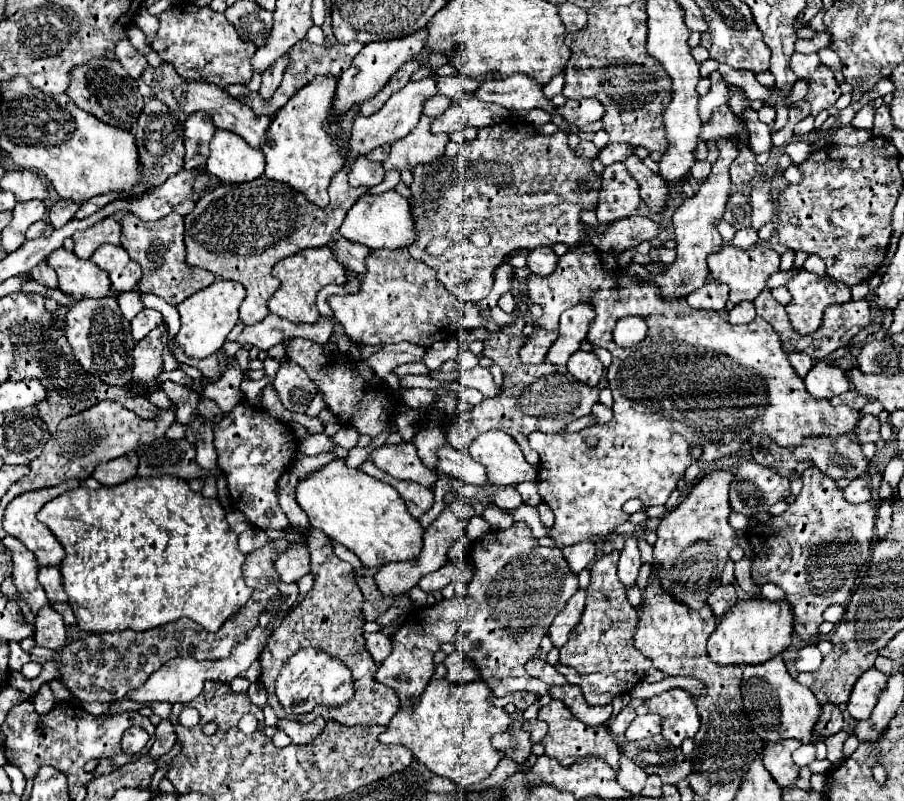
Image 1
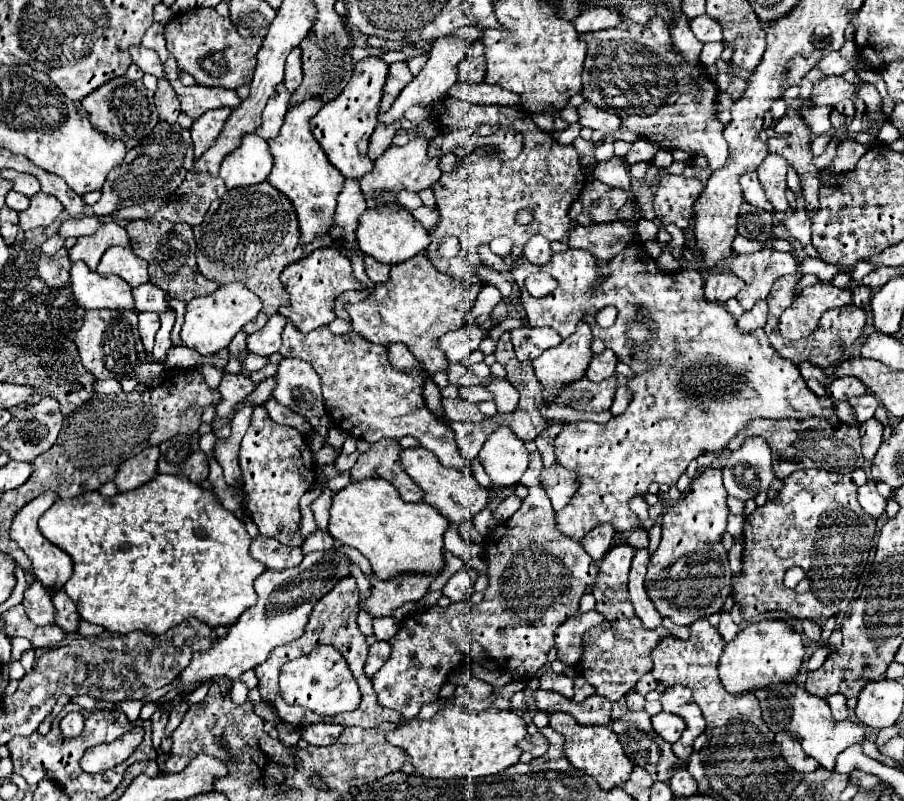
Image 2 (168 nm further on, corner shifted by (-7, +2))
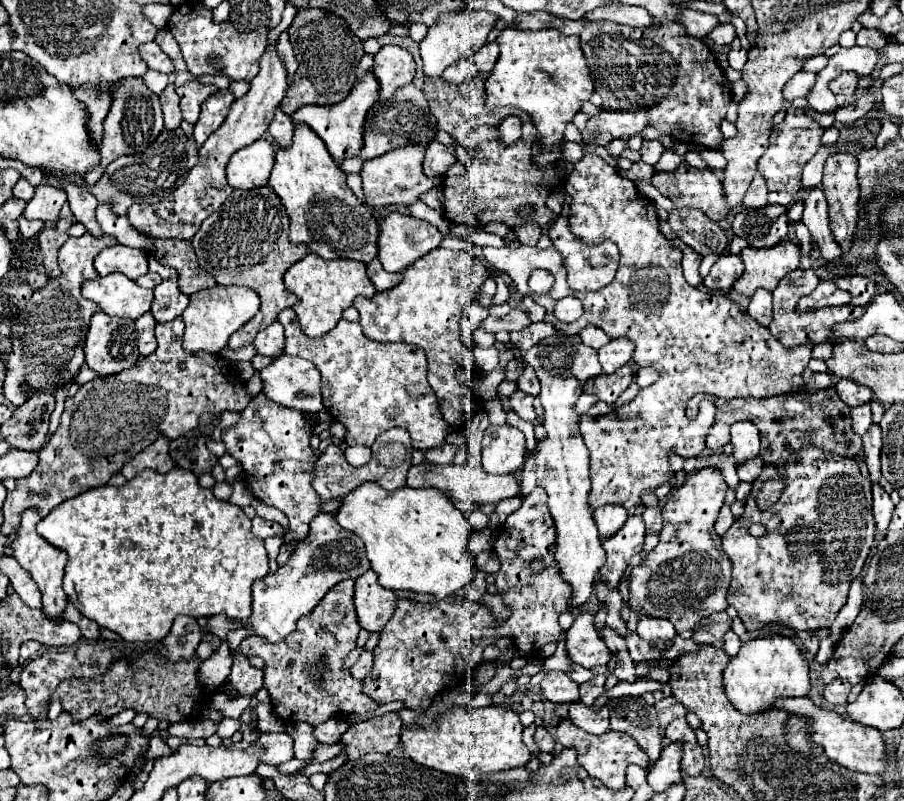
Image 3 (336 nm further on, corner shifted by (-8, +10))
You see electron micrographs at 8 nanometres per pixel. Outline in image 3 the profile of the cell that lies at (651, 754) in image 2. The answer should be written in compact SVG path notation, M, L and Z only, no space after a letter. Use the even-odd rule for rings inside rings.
M619 697L609 701L607 707L611 713L611 729L629 733L649 755L651 763L659 759L663 743L655 707L645 703L643 697Z

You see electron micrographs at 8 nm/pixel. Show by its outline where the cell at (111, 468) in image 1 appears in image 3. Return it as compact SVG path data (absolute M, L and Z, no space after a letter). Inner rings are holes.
M159 437L153 445L149 445L143 453L139 453L131 463L127 463L121 473L131 479L143 469L155 469L159 473L167 473L175 467L175 461L171 461L169 455L169 441L165 437Z

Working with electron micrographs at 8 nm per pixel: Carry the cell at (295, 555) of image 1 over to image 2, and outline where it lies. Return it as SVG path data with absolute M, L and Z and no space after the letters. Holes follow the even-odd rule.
M258 535L258 537L252 541L250 555L252 555L256 561L260 561L266 569L274 569L274 571L292 569L292 567L300 565L302 559L304 559L302 547L282 545L280 541L276 541L276 539L272 539L272 537L262 537L262 535Z

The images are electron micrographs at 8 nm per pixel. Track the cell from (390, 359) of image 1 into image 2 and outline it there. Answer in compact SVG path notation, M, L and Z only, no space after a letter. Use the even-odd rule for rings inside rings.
M466 323L464 327L450 331L438 339L438 349L446 355L450 363L460 363L470 351L474 351L482 341L482 331L478 325Z

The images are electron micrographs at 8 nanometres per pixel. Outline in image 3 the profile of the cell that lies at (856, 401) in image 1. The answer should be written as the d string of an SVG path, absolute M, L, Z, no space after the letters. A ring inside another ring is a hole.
M861 405L861 407L851 409L851 421L853 421L855 433L863 435L871 425L871 409L869 409L869 405Z

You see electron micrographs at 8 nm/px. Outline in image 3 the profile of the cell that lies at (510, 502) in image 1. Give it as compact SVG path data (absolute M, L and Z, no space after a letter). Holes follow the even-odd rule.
M571 337L571 339L575 353L571 353L571 365L565 371L565 375L557 375L555 357L553 359L541 357L541 343L533 345L533 349L529 349L527 353L521 353L525 363L529 363L535 369L541 381L539 399L545 409L541 423L547 431L545 439L537 443L535 451L525 461L525 469L521 477L521 493L531 493L535 487L543 487L549 495L549 511L557 529L555 563L559 567L563 581L567 581L573 587L573 595L567 607L569 611L587 603L587 599L593 593L593 579L599 573L599 569L605 565L605 553L593 521L593 511L587 505L587 497L591 491L591 475L589 475L589 453L579 433L581 415L573 413L579 395L583 393L585 381L599 375L603 369L599 365L595 349L585 347L579 337ZM547 363L553 365L553 369L547 369Z

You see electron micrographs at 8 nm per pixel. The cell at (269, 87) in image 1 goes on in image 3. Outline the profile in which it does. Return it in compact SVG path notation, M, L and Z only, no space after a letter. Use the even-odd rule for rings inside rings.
M277 109L275 117L269 125L269 133L279 147L291 145L291 141L293 141L293 121L291 121L291 117L281 113L281 109Z

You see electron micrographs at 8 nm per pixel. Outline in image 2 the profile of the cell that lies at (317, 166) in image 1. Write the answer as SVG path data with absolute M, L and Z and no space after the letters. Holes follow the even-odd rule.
M310 97L310 101L294 105L292 109L288 109L278 137L268 139L274 157L274 167L268 181L294 203L300 221L302 243L310 243L314 237L330 231L330 227L334 225L332 215L336 209L336 197L346 181L344 175L328 161L326 153L322 151L310 129L310 119L322 109L322 105L324 103L320 97Z

